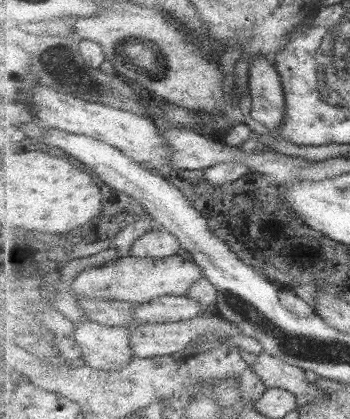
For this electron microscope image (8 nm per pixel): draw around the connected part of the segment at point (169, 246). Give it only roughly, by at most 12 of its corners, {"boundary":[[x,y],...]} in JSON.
{"boundary":[[158,228],[143,236],[132,256],[166,259],[179,254],[181,240]]}

